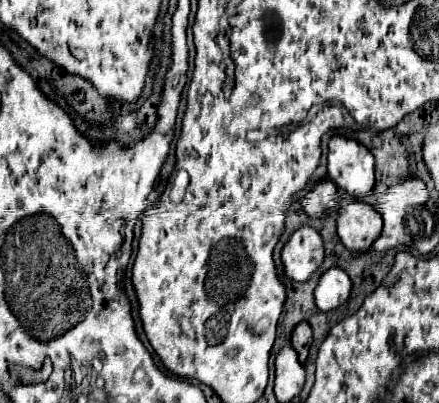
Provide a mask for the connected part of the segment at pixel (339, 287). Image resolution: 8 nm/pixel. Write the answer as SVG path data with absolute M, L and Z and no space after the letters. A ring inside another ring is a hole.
M338 267L328 269L326 273L322 273L318 287L314 291L316 305L320 311L334 311L350 299L350 291L352 291L352 283L342 269Z

